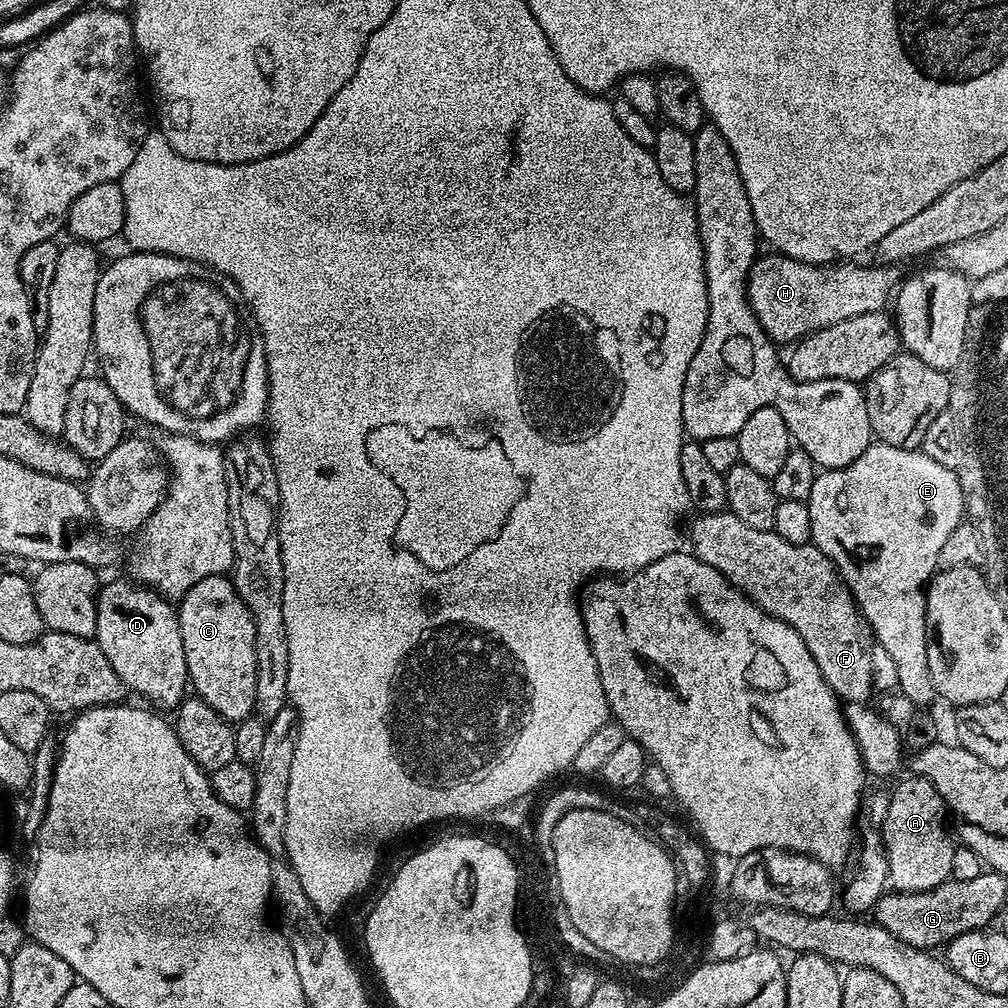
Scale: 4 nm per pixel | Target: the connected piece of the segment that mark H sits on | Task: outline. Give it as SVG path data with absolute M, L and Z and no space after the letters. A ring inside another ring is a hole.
M761 255L748 275L748 301L772 343L799 342L820 328L856 318L858 314L882 312L889 307L902 283L899 267L863 268L860 262L837 262L831 266L803 264L789 256Z

